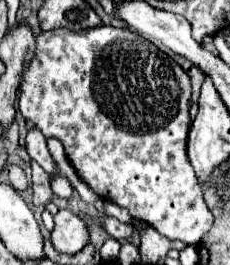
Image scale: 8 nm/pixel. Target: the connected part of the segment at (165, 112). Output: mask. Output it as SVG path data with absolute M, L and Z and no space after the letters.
M96 26L96 28L88 28L82 32L72 32L66 28L58 28L58 30L48 30L48 32L40 32L40 36L36 38L36 54L34 58L28 62L28 66L22 70L20 74L20 100L18 100L18 108L22 112L22 116L26 120L36 122L36 128L48 138L54 136L62 142L64 152L70 160L70 164L74 166L76 174L102 198L108 202L118 204L120 208L126 208L130 212L132 218L142 220L146 224L150 224L154 230L158 230L162 236L166 236L168 240L182 240L186 244L198 244L200 238L210 230L212 226L212 212L208 210L204 196L202 196L202 188L196 180L196 174L192 170L192 164L186 156L186 142L188 142L188 132L190 132L190 78L188 74L162 50L158 50L154 44L150 44L146 38L142 38L140 34L128 30L128 28L114 28L114 26Z

